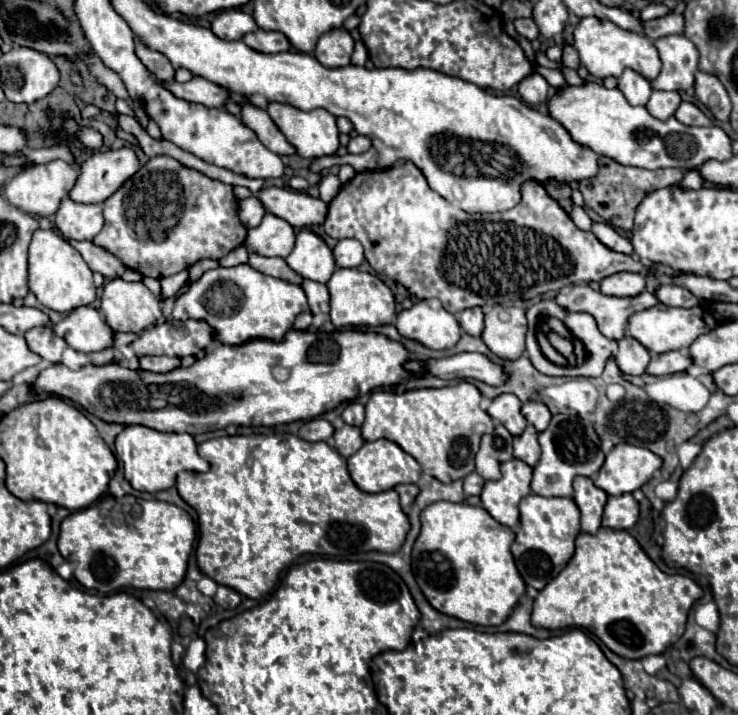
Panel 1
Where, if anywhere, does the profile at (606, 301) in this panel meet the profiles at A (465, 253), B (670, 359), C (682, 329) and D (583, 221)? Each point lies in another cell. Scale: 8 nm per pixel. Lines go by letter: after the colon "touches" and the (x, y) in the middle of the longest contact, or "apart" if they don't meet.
A: touches (570, 285)
B: apart
C: touches (638, 312)
D: apart

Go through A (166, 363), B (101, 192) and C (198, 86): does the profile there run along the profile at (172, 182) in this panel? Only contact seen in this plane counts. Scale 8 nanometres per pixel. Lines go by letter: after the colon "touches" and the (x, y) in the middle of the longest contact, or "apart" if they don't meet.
A: apart
B: touches (120, 186)
C: apart

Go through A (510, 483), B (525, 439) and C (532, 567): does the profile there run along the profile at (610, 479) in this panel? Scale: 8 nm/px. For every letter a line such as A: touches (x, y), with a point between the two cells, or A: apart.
A: apart
B: apart
C: apart

